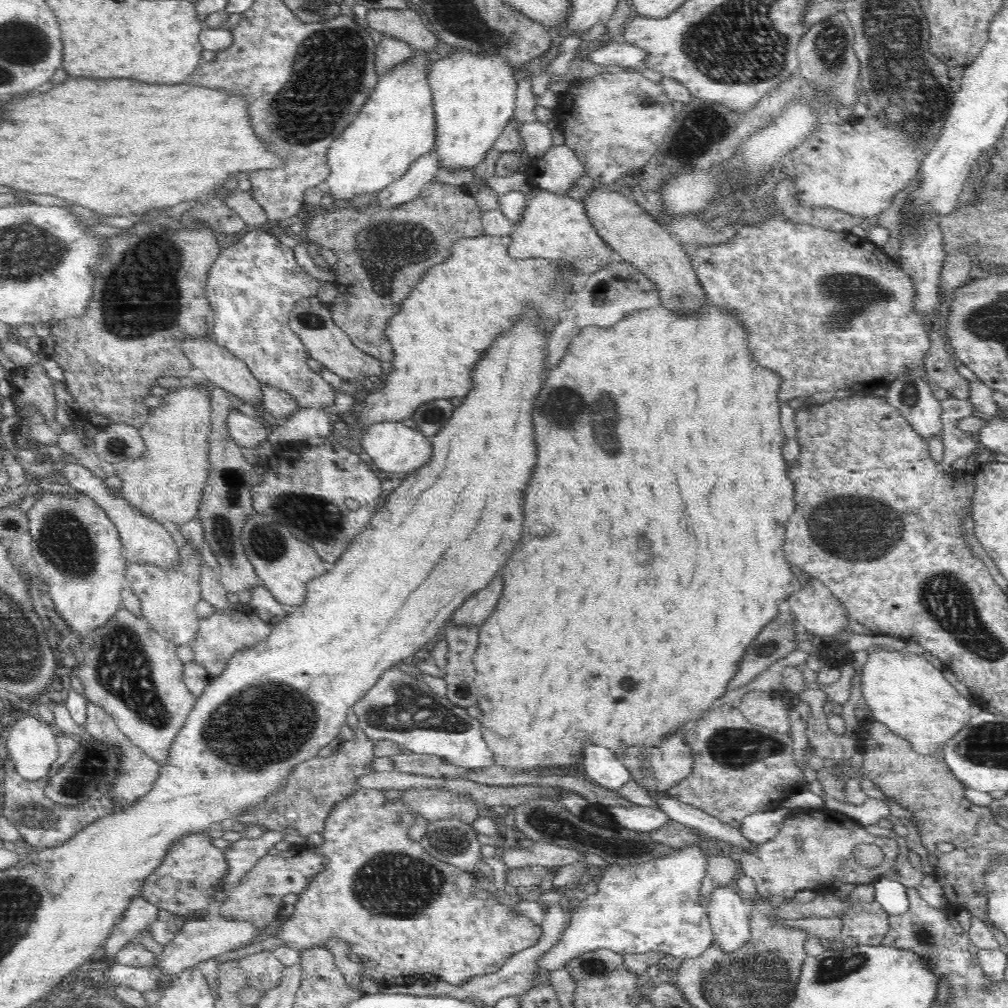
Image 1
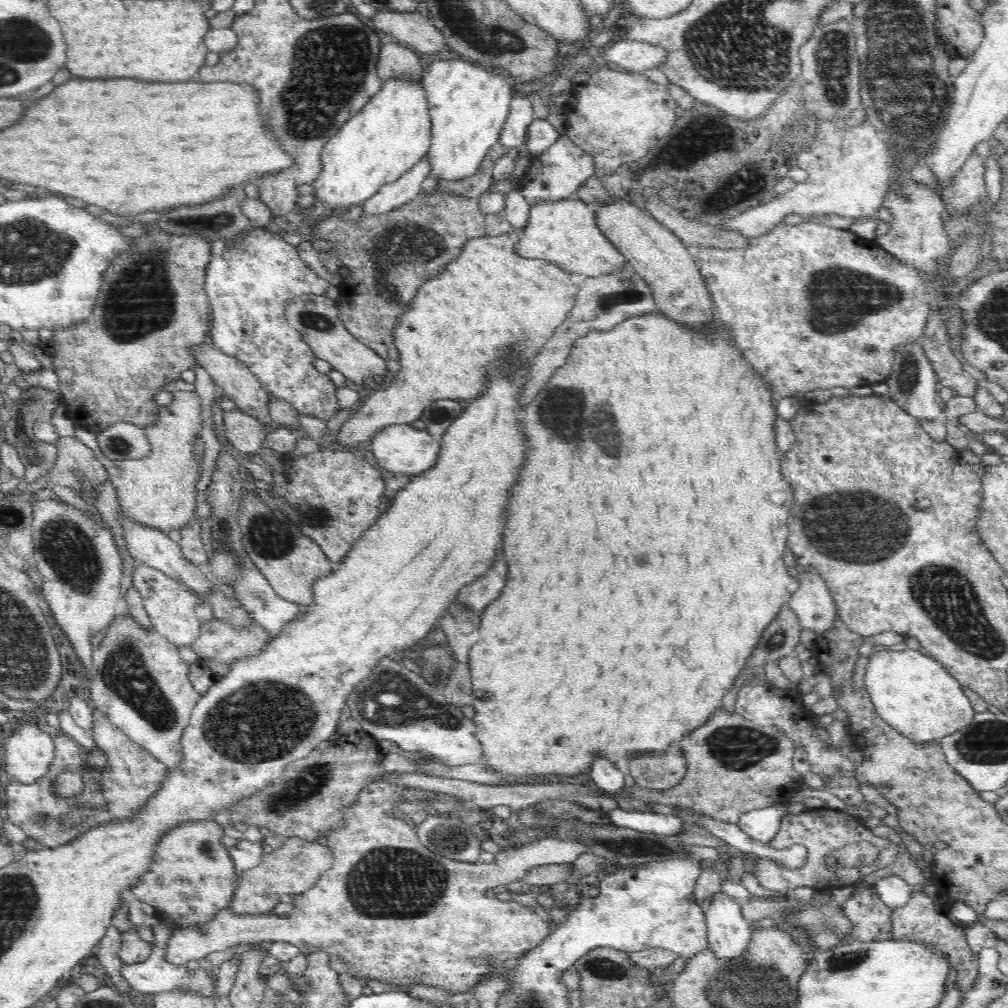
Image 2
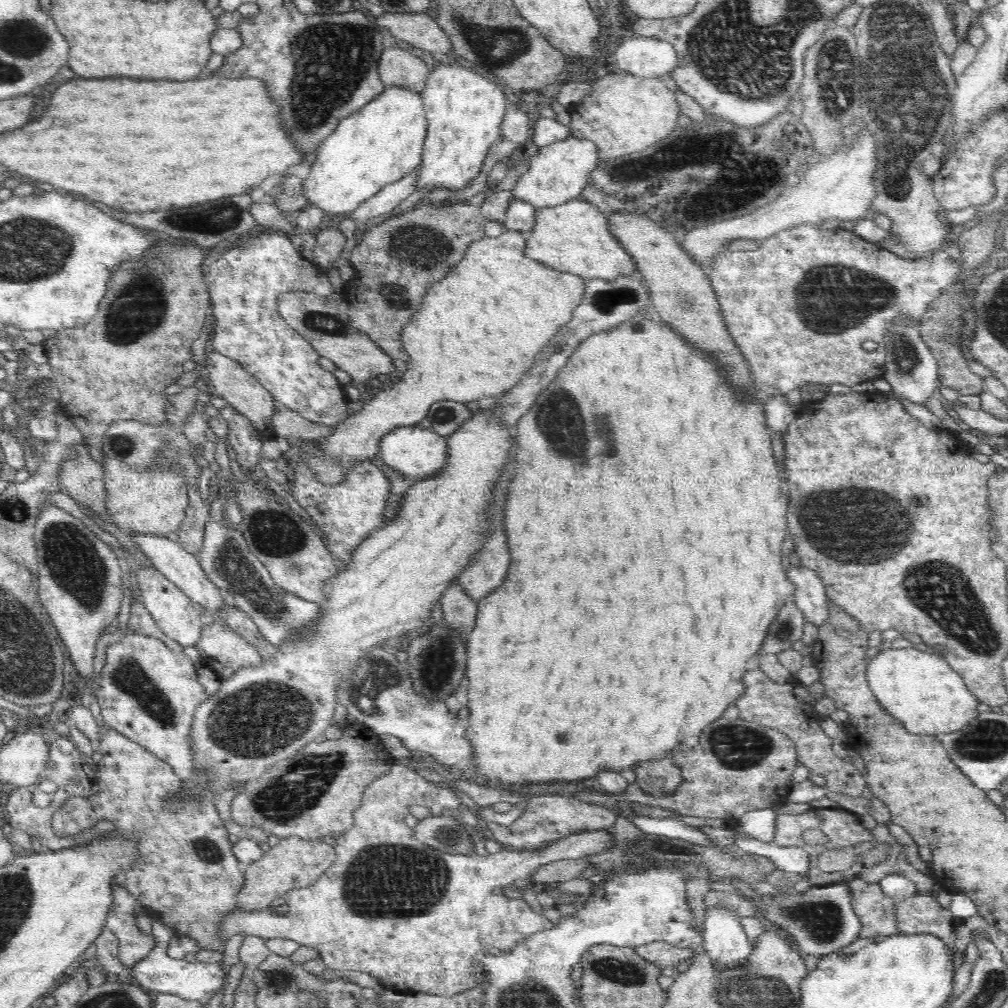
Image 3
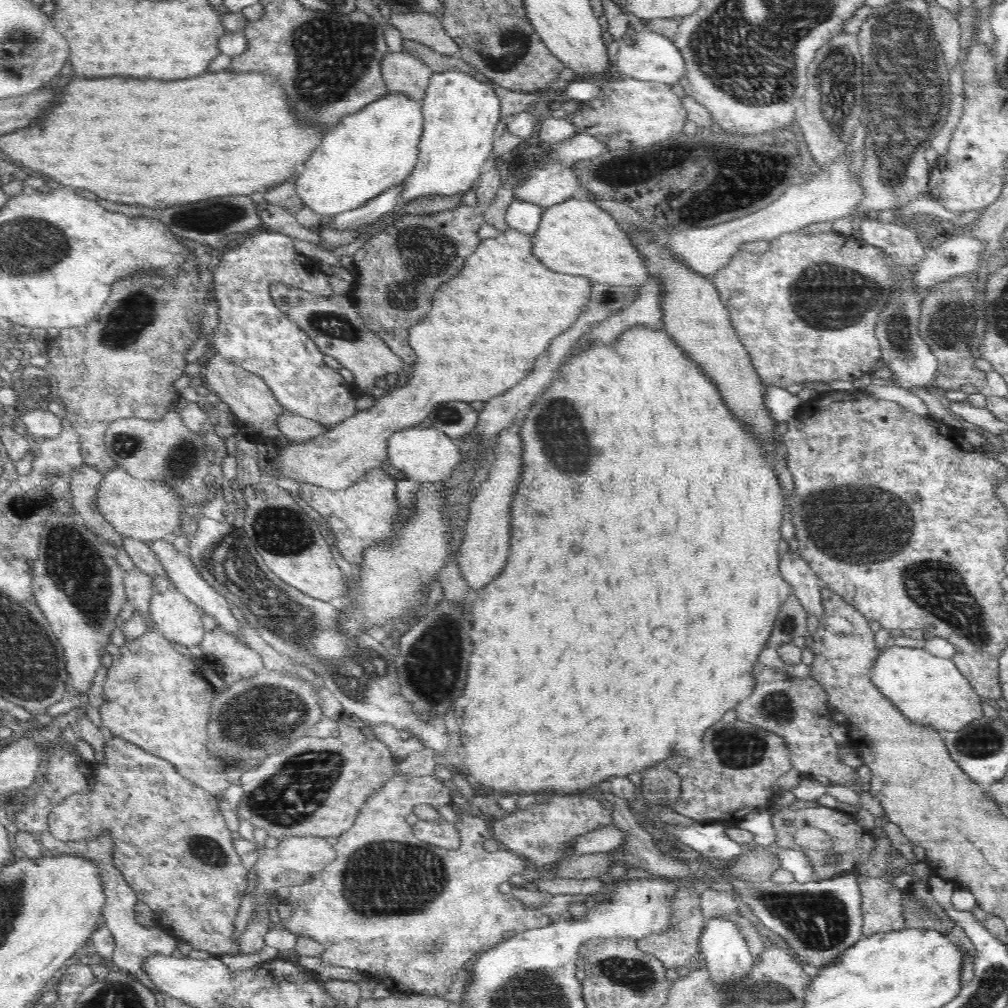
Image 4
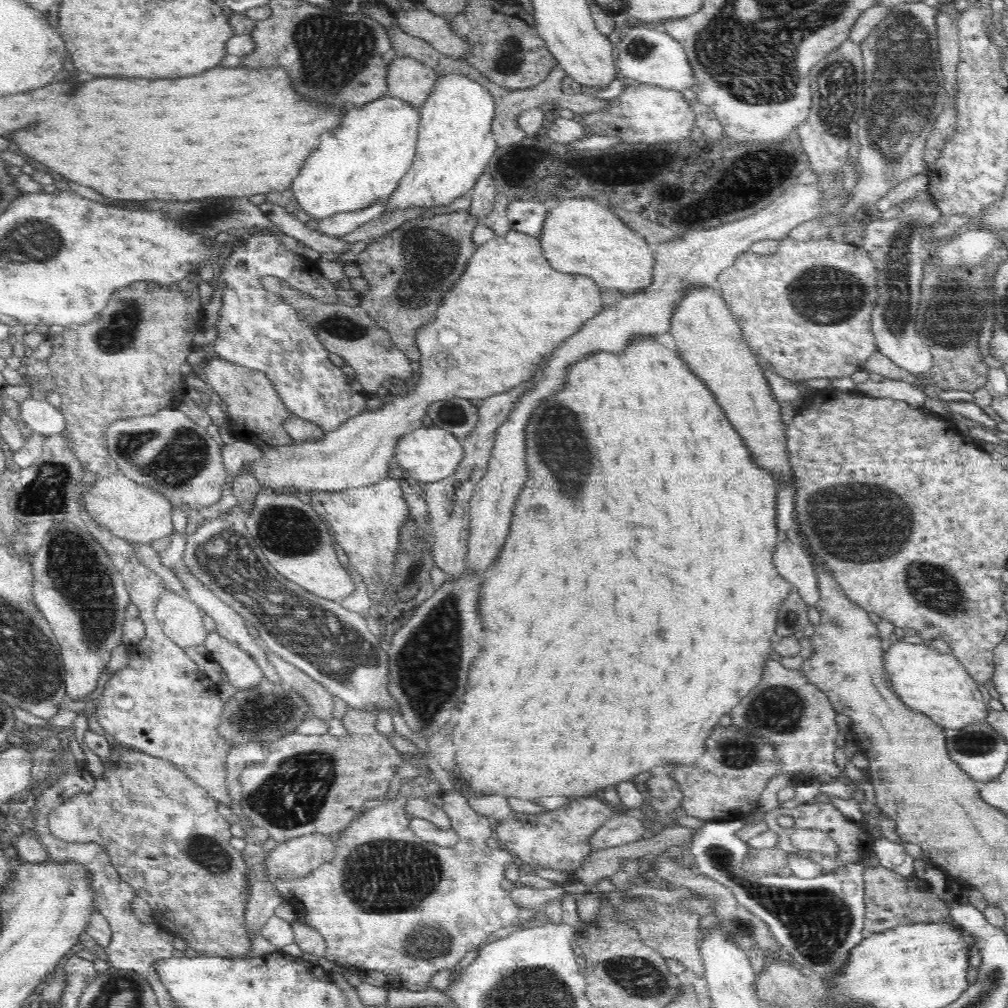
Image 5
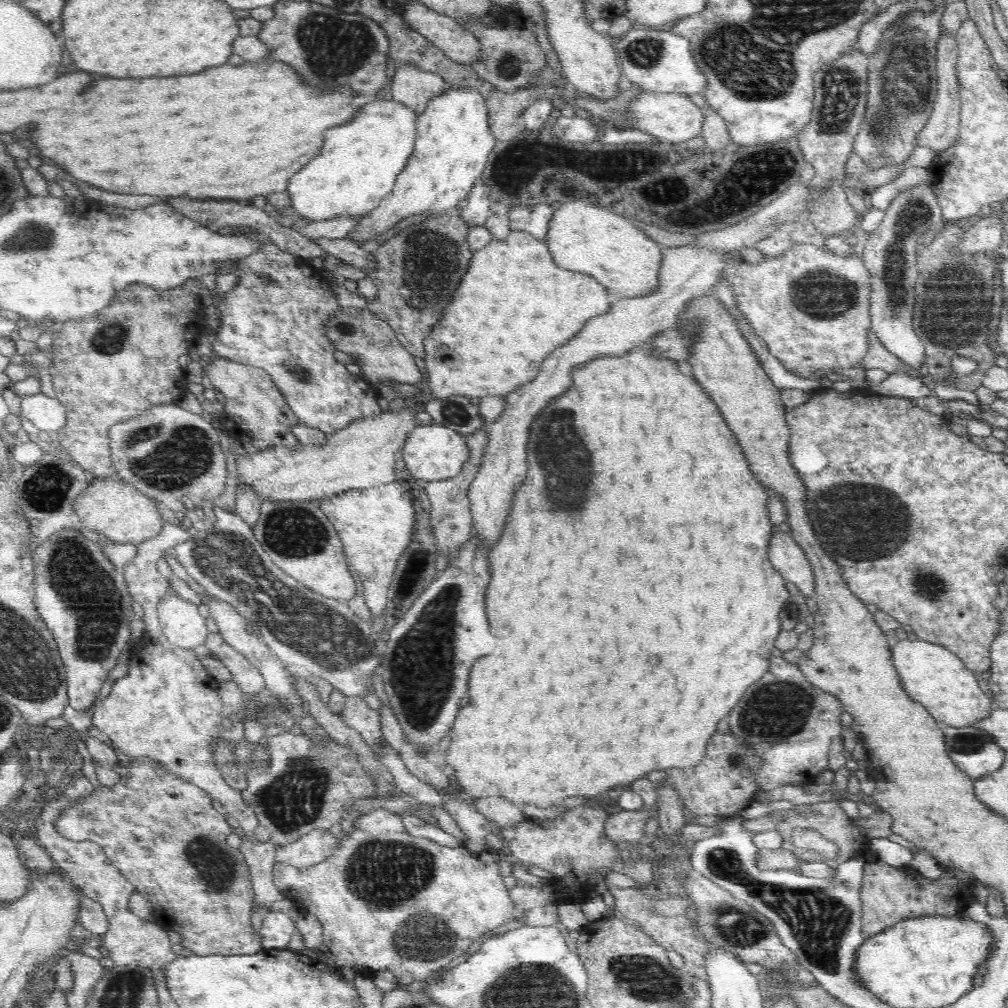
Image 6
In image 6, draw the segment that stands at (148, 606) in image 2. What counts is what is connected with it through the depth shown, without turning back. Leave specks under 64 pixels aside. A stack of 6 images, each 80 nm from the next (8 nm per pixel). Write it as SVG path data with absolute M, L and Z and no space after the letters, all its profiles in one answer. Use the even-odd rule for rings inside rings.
M166 595L159 602L157 613L162 632L175 647L193 649L205 644L210 632L205 618L198 613L198 605L178 595Z

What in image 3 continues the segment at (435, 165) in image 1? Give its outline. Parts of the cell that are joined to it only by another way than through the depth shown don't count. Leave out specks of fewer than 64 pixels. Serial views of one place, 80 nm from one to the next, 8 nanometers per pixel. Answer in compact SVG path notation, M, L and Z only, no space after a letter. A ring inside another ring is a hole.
M420 165L411 173L404 175L400 180L384 185L374 196L359 204L358 208L346 212L342 216L352 217L358 222L365 223L369 218L391 212L396 209L404 198L408 198L410 194L416 192L418 174L420 174Z

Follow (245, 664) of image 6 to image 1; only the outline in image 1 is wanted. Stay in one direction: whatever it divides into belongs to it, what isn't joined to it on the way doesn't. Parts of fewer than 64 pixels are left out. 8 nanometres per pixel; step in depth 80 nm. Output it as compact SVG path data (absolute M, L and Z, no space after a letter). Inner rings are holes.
M235 606L230 607L229 611L215 609L210 617L199 621L197 636L188 644L194 652L193 661L202 665L213 678L221 673L237 650L244 650L265 641L272 629L273 626L262 621L256 613L237 612Z

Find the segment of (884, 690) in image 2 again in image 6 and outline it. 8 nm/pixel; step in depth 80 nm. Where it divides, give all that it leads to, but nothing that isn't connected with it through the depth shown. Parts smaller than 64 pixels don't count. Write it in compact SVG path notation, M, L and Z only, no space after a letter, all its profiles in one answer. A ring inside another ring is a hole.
M899 640L892 644L891 659L908 698L921 704L937 720L954 728L972 725L992 714L993 700L978 684L978 677L945 646L925 640Z

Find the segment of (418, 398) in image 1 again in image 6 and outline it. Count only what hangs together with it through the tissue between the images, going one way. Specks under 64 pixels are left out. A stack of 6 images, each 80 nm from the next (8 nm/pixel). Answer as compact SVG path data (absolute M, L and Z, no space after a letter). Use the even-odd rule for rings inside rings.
M512 231L507 239L493 238L484 248L473 251L468 270L454 292L450 306L444 310L444 316L434 326L432 334L424 340L428 390L433 392L433 400L452 395L470 399L504 396L514 391L536 378L542 360L576 336L586 320L609 312L613 300L607 288L593 276L558 268L545 241L529 232ZM405 406L401 410L384 411L378 416L353 420L348 428L328 435L326 444L320 446L300 445L296 447L270 447L244 455L236 459L239 482L250 485L252 489L260 495L262 501L307 501L312 499L328 499L350 489L368 489L386 483L396 481L394 474L394 456L399 454L407 440L409 433L416 429L417 412L410 406Z

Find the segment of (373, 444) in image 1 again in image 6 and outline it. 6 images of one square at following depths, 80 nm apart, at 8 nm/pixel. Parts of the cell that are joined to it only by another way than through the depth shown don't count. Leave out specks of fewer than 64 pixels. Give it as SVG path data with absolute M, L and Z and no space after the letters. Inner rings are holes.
M434 422L420 425L416 429L413 429L399 453L402 454L402 458L410 474L416 480L423 480L426 483L451 479L453 476L458 475L469 457L466 438Z

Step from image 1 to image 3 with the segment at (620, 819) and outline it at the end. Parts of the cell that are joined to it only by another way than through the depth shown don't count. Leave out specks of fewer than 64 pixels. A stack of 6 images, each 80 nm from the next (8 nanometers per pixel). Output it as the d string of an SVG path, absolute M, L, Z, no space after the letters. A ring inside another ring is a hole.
M634 815L632 823L642 829L645 834L657 834L670 838L678 838L697 846L705 848L714 848L714 843L710 841L708 834L701 830L702 828L694 828L687 826L679 819L672 818L648 818L642 815Z

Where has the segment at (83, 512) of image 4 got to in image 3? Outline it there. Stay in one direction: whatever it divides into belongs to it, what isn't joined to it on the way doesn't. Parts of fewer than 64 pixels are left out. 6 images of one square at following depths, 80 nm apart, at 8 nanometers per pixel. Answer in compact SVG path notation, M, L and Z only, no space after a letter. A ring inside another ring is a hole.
M76 446L75 459L61 462L59 481L64 492L72 497L76 504L84 504L104 521L109 521L106 512L106 487L104 487L104 469L96 461L87 446Z

